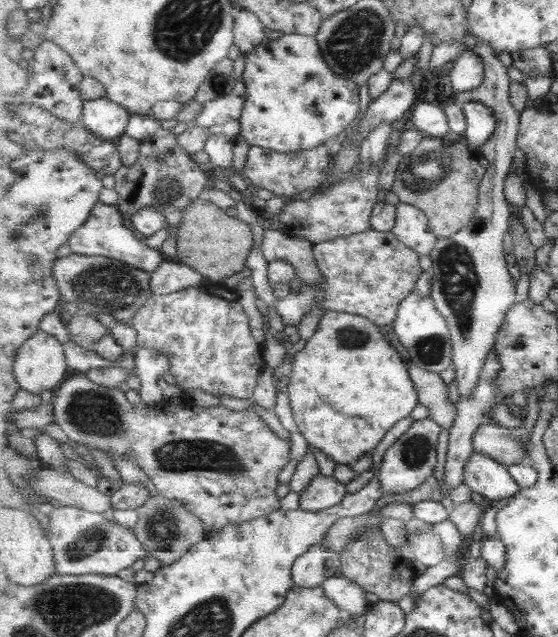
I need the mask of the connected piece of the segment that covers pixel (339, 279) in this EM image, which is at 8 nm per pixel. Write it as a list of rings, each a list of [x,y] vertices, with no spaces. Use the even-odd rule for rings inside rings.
[[[371,229],[359,234],[335,238],[333,241],[314,243],[313,251],[315,263],[323,274],[323,282],[321,282],[321,286],[313,286],[313,288],[302,284],[297,294],[289,293],[283,300],[275,301],[275,308],[283,325],[291,323],[299,329],[298,325],[304,315],[313,306],[319,306],[324,311],[335,310],[362,315],[380,327],[389,325],[396,321],[400,303],[412,294],[423,272],[419,267],[420,256],[417,252],[411,247],[407,247],[392,232],[385,233]]]

